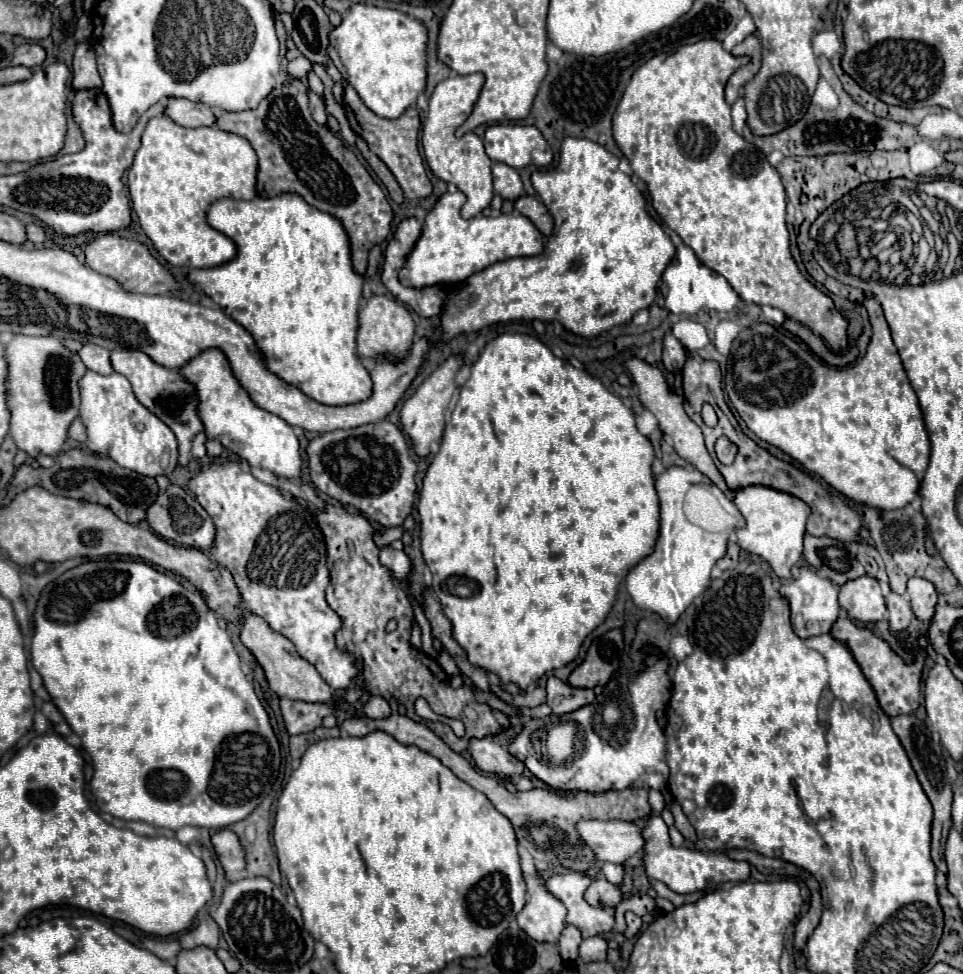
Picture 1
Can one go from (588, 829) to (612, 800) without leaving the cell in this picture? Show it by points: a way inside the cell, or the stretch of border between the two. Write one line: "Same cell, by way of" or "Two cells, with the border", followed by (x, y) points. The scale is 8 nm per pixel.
Two cells, with the border (598, 864), (592, 849), (585, 847), (585, 844), (579, 839), (575, 825), (580, 820), (632, 821)

